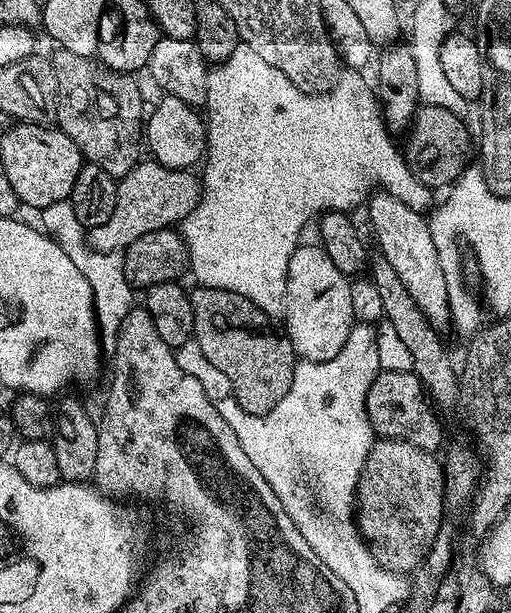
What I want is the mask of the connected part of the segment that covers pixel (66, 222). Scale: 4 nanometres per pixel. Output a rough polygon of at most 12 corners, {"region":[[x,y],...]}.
{"region":[[69,199],[41,230],[92,287],[98,334],[112,341],[135,306],[117,251],[94,251]]}

